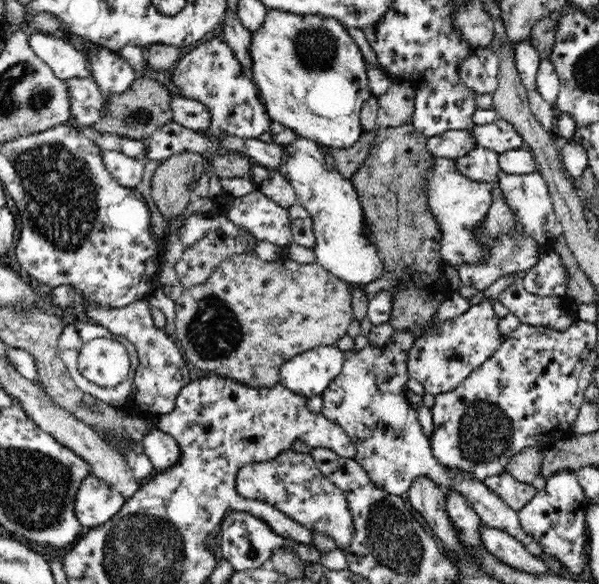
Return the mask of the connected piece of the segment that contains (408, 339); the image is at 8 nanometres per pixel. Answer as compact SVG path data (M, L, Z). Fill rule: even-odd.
M458 293L445 299L439 305L439 311L431 321L425 323L423 331L394 331L390 343L383 349L367 345L362 351L351 349L344 353L343 369L327 389L321 393L323 406L321 413L331 421L339 424L349 434L355 444L354 460L367 471L371 483L393 495L403 495L418 477L428 477L445 492L457 491L473 507L483 526L506 531L517 538L533 556L545 554L543 546L534 537L523 531L518 512L511 509L484 482L473 477L456 474L456 470L442 466L433 455L429 438L423 432L416 409L410 406L403 393L409 379L407 358L417 337L433 331L443 322L463 315L470 309L471 303Z

